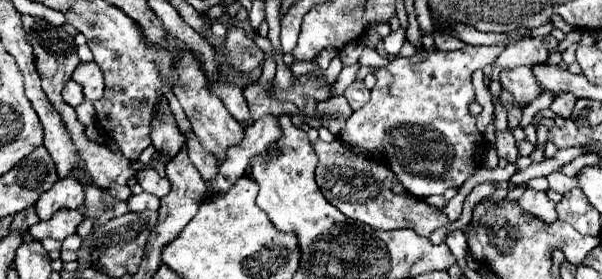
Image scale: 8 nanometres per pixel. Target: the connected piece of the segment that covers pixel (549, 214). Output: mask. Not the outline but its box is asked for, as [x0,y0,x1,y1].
[519,189,559,223]

